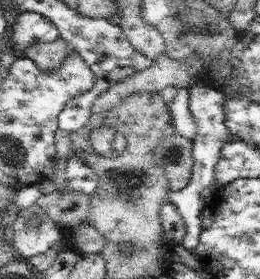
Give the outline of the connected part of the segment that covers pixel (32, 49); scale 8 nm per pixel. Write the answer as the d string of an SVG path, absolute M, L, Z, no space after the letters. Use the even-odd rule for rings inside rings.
M58 36L56 41L42 43L41 41L28 45L23 53L23 57L30 58L42 71L56 71L62 63L62 59L72 50L69 45Z

